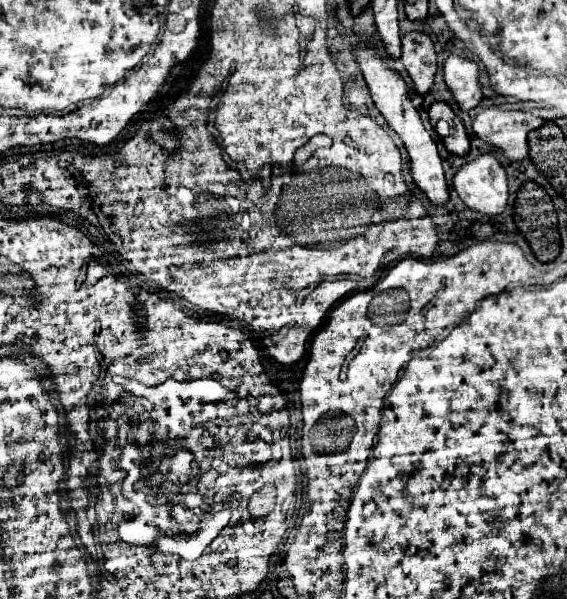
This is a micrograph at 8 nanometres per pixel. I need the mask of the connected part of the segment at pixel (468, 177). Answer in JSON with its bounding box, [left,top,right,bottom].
[453,153,507,217]

